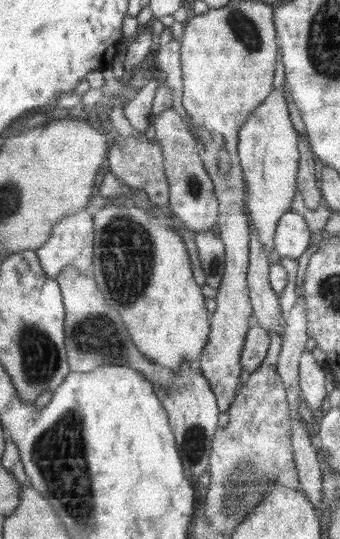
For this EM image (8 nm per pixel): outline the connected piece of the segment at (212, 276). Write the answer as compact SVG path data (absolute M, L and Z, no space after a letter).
M213 230L196 232L194 235L200 250L208 284L221 289L227 267L226 245L223 243L221 236L213 233Z

